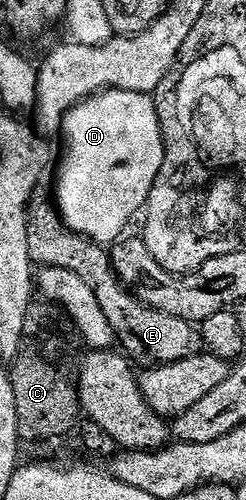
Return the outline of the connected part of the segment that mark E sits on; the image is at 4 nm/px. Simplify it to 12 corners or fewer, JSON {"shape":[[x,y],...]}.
{"shape":[[50,187],[29,201],[38,267],[93,286],[114,339],[138,367],[202,353],[192,322],[144,306],[110,251],[65,226]]}

